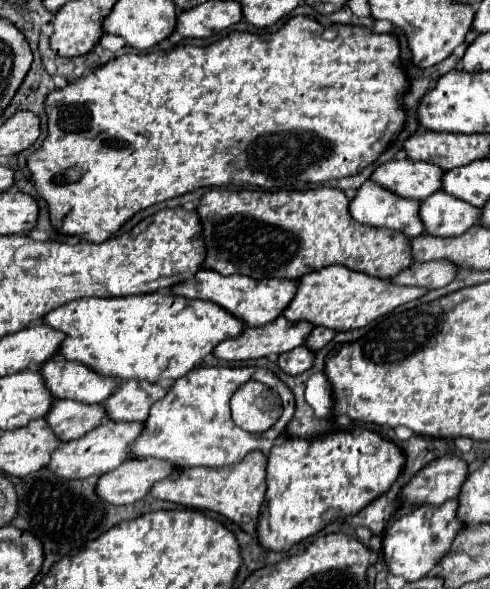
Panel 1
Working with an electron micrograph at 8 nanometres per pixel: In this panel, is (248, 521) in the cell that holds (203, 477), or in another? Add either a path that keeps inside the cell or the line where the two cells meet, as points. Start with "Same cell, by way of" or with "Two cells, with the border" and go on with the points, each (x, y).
Same cell, by way of (219, 498), (242, 507)

